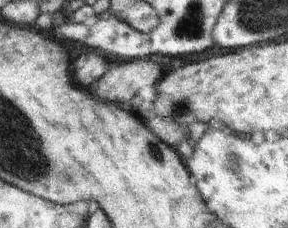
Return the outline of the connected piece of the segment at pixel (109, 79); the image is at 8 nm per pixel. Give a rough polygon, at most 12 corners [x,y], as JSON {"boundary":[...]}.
{"boundary":[[153,61],[110,62],[94,86],[102,101],[129,104],[166,74]]}

